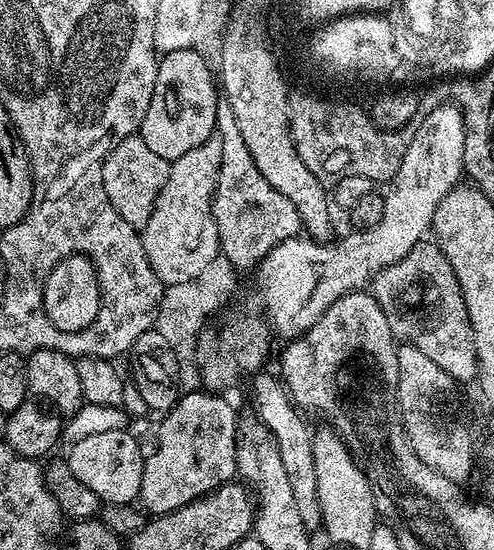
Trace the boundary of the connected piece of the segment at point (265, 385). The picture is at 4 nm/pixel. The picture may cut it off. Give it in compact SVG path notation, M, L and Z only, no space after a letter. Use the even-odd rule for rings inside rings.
M260 372L251 379L252 406L255 417L278 440L278 452L282 455L282 465L286 468L286 477L290 480L290 489L294 491L294 500L298 503L298 513L302 516L302 524L306 524L309 532L321 529L320 505L318 504L318 476L314 473L314 433L308 427L309 419L292 401L283 381L275 373Z

